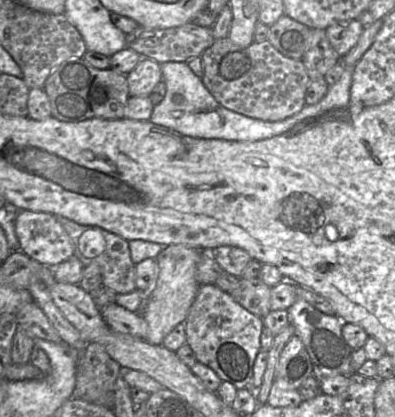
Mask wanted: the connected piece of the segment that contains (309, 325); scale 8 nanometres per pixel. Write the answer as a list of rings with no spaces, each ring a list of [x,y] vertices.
[[[303,299],[287,309],[289,324],[294,327],[294,335],[303,342],[312,363],[312,376],[320,383],[322,380],[336,376],[350,376],[352,367],[350,353],[352,349],[342,335],[342,320],[336,315],[326,315]]]

